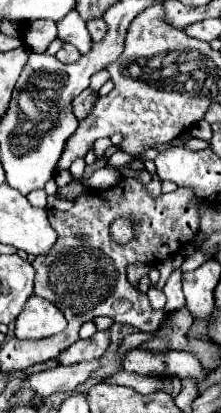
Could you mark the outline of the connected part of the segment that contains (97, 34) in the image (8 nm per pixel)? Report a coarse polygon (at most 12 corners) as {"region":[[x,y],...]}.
{"region":[[101,18],[89,20],[87,30],[93,40],[105,36],[105,22]]}

